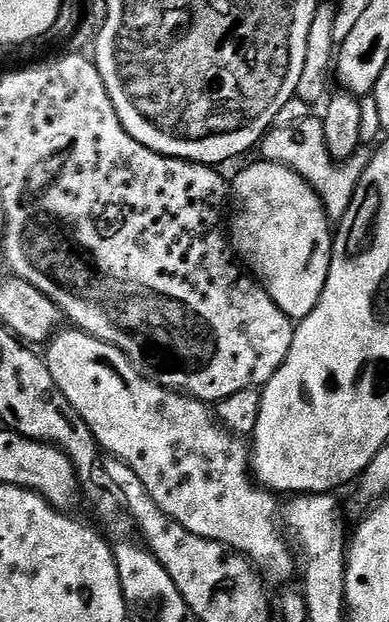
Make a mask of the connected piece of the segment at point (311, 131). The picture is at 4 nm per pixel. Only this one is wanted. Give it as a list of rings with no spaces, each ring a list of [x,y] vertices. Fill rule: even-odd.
[[[321,119],[298,120],[295,124],[286,124],[283,128],[271,127],[260,141],[261,159],[272,164],[283,164],[297,176],[302,177],[310,189],[322,200],[322,207],[331,221],[341,221],[354,197],[354,188],[358,184],[359,173],[338,172],[339,165],[327,154],[323,138]]]

